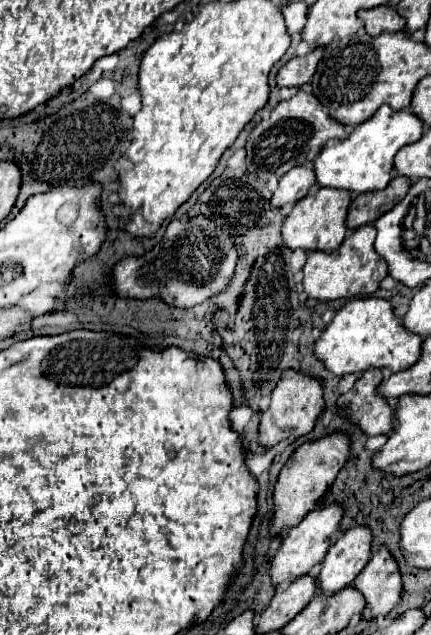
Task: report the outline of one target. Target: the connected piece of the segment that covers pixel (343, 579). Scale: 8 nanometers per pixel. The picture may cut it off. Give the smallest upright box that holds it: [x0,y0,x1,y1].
[317,524,373,594]

